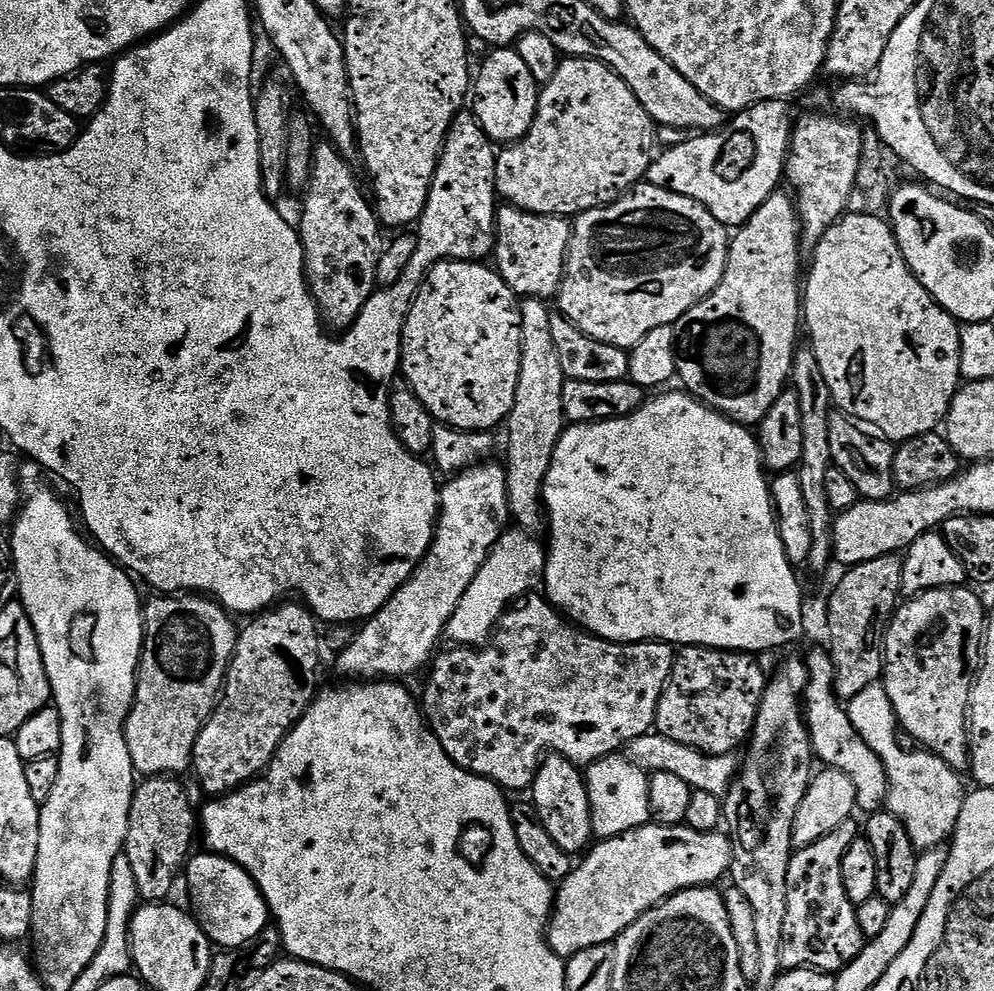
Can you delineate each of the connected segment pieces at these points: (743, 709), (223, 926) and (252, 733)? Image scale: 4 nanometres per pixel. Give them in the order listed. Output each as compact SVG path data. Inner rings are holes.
M684 646L676 652L676 661L672 664L672 673L668 679L668 684L664 687L662 698L658 702L658 710L656 711L655 731L659 735L666 738L674 738L674 742L682 742L682 746L690 746L699 752L705 752L710 756L726 756L735 753L736 747L743 745L745 741L751 737L752 727L758 718L758 710L760 703L764 697L764 685L766 683L766 672L764 676L764 668L759 664L757 657L750 652L727 652L724 648L694 648Z
M201 853L193 855L184 870L193 913L215 947L227 951L241 948L269 927L268 904L260 887L240 864L216 853Z
M281 602L257 615L255 618L249 619L248 624L239 629L236 637L236 653L232 656L232 661L228 667L228 673L224 679L224 691L220 693L220 701L216 703L216 708L212 712L211 718L204 723L202 734L198 734L198 742L194 742L194 750L192 751L192 767L191 771L196 772L196 776L200 779L200 784L209 793L212 798L227 796L229 792L235 792L236 789L244 787L245 784L257 779L268 768L269 762L276 756L278 746L282 746L282 742L286 738L286 734L290 734L292 727L299 722L306 714L306 710L312 704L318 695L318 687L316 683L320 680L320 648L322 652L322 632L319 632L318 621L313 616L312 611L303 603L288 604L292 602Z

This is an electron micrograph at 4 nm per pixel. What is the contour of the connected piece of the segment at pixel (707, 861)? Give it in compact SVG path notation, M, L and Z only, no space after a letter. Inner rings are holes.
M649 822L621 836L593 843L581 860L584 861L581 864L579 861L555 889L552 918L548 922L548 945L562 958L578 954L578 950L590 950L590 946L613 943L638 917L669 900L676 892L719 885L719 880L723 876L725 879L732 867L732 841L720 830L699 832L687 826Z

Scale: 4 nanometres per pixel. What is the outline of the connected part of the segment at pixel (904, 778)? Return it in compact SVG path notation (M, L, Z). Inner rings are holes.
M883 683L866 686L866 690L862 690L862 694L847 701L846 707L850 722L854 722L854 730L858 730L858 734L862 734L866 746L870 746L870 750L874 750L874 754L878 754L878 758L882 758L882 762L886 766L888 775L887 811L898 817L902 826L906 826L906 830L910 834L910 842L920 852L947 845L956 832L958 814L962 814L966 795L966 787L964 788L963 782L960 781L961 773L948 764L942 764L940 759L927 750L907 752L900 745L900 740L896 737L896 732L898 733L896 711L890 702L890 694L886 694Z

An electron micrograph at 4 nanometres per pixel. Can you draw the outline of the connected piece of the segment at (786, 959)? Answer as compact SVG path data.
M855 819L842 822L838 830L830 830L826 838L818 838L805 848L793 851L786 874L786 930L782 934L780 967L815 968L835 974L842 971L864 949L862 926L858 926L856 905L850 902L846 886L842 886L842 857L862 832Z

